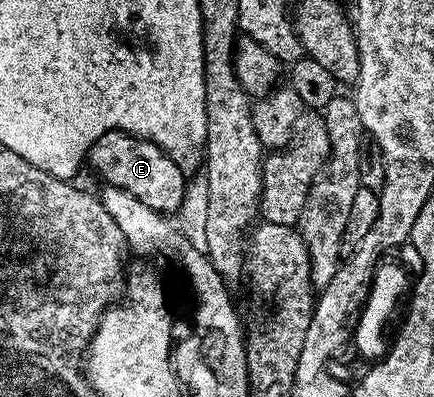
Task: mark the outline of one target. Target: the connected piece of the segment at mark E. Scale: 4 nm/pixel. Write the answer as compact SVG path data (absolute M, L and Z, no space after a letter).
M108 132L103 134L89 147L87 168L90 168L99 179L110 188L127 190L127 194L139 198L143 206L162 214L173 214L173 211L185 200L186 173L178 164L150 140L143 140L129 132Z

